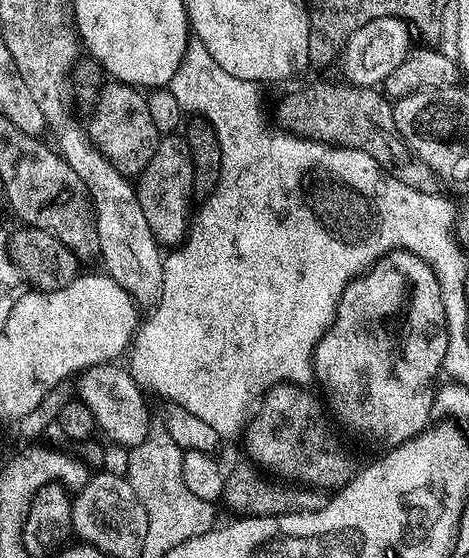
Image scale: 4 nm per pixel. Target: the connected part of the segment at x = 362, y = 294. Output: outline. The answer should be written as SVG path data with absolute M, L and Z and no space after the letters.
M404 250L388 252L343 290L335 318L313 351L313 379L316 387L325 391L323 400L328 411L337 415L343 427L373 444L385 444L386 449L398 448L430 427L435 385L437 376L442 375L447 340L447 318L431 266Z

